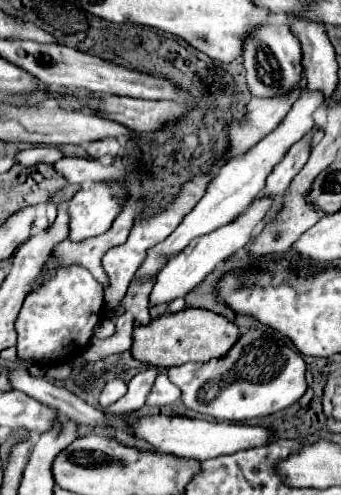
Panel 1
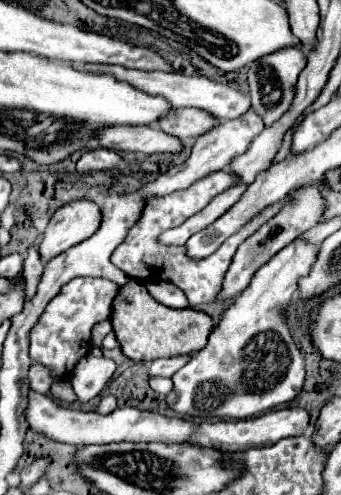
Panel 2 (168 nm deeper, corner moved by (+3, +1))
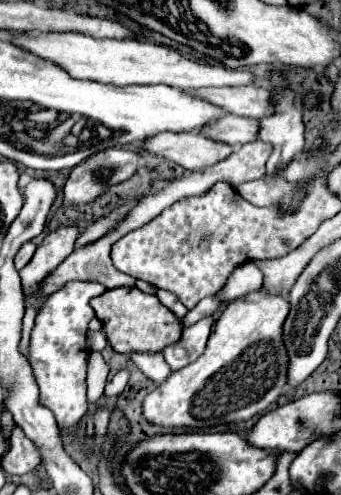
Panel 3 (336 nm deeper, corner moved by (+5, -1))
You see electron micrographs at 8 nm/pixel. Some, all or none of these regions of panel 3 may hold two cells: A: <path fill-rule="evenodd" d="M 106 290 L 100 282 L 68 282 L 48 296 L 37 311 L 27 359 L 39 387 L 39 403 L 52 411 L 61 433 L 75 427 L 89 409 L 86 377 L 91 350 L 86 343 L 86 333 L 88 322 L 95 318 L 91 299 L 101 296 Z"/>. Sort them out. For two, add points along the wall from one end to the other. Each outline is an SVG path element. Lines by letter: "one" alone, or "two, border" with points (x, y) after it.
A: one

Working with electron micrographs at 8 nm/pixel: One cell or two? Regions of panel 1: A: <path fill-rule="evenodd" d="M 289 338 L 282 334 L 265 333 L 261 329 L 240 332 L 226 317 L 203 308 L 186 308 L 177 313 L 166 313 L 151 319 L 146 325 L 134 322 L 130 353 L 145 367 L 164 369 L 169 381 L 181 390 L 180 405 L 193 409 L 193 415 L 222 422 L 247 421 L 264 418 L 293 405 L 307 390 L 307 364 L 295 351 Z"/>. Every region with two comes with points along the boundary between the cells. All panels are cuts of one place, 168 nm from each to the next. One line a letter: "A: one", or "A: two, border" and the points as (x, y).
A: two, border (241, 332), (235, 344), (225, 354), (202, 362), (184, 362), (170, 366), (166, 370)

